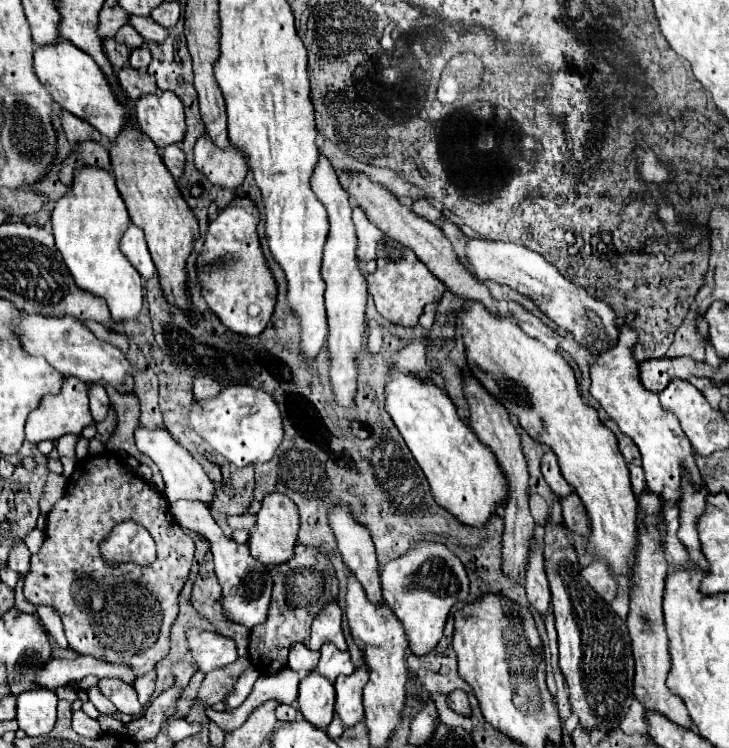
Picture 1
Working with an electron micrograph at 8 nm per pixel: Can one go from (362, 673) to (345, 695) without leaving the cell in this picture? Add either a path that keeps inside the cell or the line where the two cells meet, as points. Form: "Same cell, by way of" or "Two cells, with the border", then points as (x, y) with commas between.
Same cell, by way of (350, 684)

